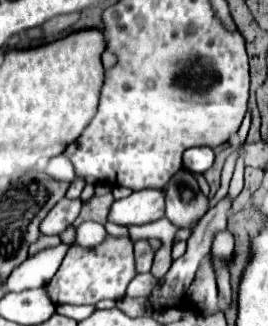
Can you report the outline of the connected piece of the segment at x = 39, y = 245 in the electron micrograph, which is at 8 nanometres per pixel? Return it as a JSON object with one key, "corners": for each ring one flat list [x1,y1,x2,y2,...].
{"corners":[[40,236,40,240,30,246,30,256,34,256,36,252,40,252,44,248,54,248,58,244,60,244,60,238,58,236]]}

